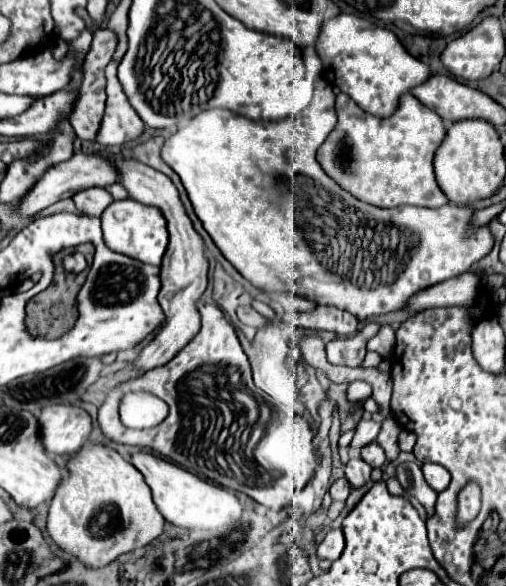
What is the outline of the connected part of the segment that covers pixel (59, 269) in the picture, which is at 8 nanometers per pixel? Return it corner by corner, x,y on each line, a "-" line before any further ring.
83,243
83,245
79,245
79,247
73,247
73,251
81,251
81,253
87,257
87,269
81,271
81,273
77,273
77,275
75,275
75,273
67,273
67,271
63,269
61,259
63,259
65,253
71,253
71,249
59,251
59,253
53,257
53,265
55,265
53,283
51,283
45,291
41,291
39,295
35,295
35,297
29,301
29,309
27,309
27,317
25,317
25,327
27,327
27,331
31,333
31,337
55,339
55,337
59,337
61,333
65,333
65,331
71,327
71,323
75,321
75,315
77,315
77,311
75,311
75,297
77,297
81,285
85,283
85,277
87,277
87,273
89,273
91,263
93,263
93,251
95,251
95,247
93,247
91,243

